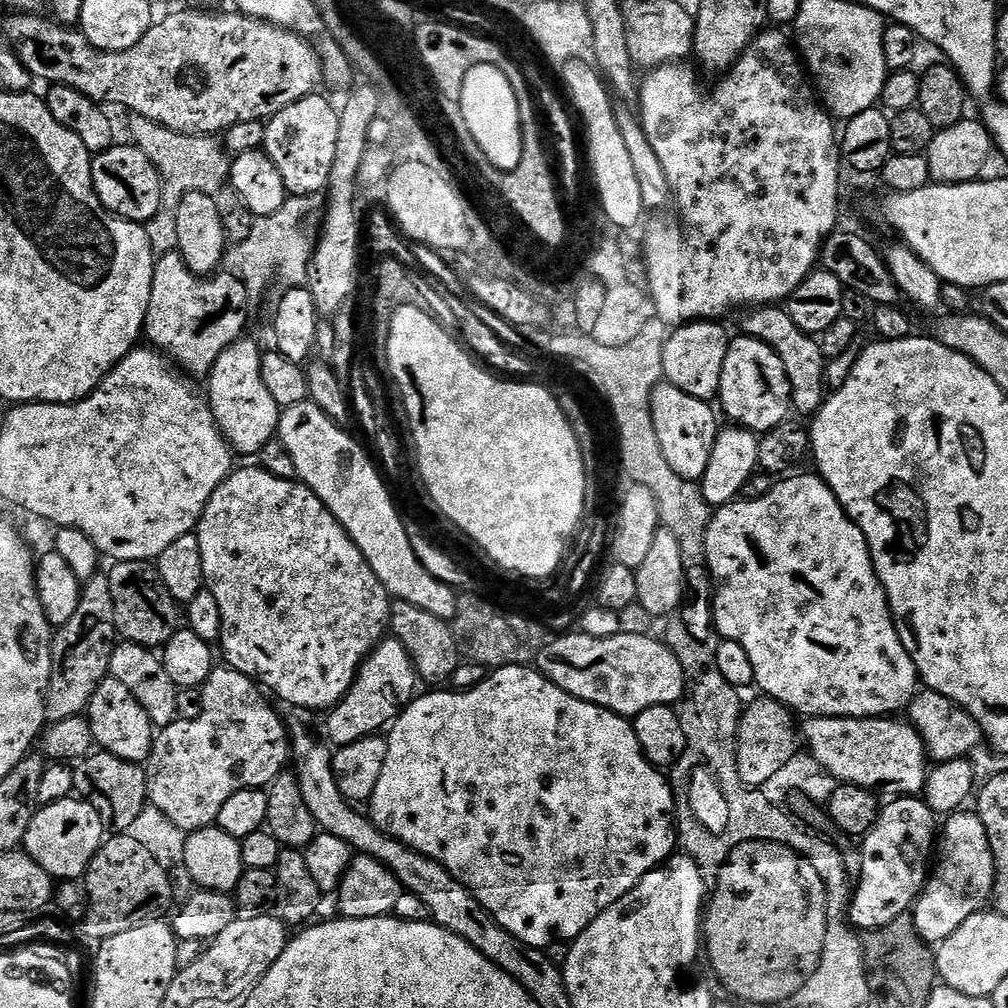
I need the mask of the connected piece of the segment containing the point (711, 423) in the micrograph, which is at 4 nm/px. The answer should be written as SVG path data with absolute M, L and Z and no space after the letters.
M661 382L652 389L649 404L654 434L658 434L658 446L662 446L662 455L670 470L683 480L700 481L706 474L706 466L710 466L710 454L716 436L722 430L722 424L716 421L717 409L709 401L694 398L686 394L686 390L678 390L678 386L667 382Z

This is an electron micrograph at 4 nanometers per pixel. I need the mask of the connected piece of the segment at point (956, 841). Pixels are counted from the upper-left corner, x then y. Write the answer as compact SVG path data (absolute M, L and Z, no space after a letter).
M953 814L947 817L945 826L938 836L938 851L934 856L934 867L924 885L924 891L920 893L914 905L916 917L916 929L918 934L929 946L939 946L943 940L950 938L966 918L981 911L991 901L992 887L996 881L996 867L990 850L990 842L986 838L986 826L982 826L979 815L964 816L965 814Z

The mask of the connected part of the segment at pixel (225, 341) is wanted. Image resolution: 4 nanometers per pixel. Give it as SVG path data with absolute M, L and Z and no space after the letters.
M179 251L170 252L159 257L154 266L154 278L150 286L150 306L146 310L143 335L146 340L148 336L147 343L167 357L173 365L178 366L179 371L192 378L197 378L196 376L204 378L212 371L214 362L218 362L220 355L234 341L245 335L244 323L248 320L248 306L250 299L242 281L224 271L200 276L188 269Z

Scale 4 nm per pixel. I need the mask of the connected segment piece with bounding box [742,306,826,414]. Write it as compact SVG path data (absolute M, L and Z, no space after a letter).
M756 306L745 316L748 317L744 320L743 335L755 336L756 339L766 342L774 350L774 354L782 358L786 378L792 387L792 408L795 411L815 414L826 399L824 381L826 361L820 349L819 339L794 326L794 318L790 318L788 311L780 306Z

